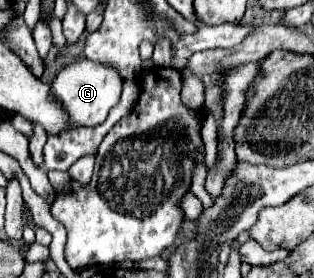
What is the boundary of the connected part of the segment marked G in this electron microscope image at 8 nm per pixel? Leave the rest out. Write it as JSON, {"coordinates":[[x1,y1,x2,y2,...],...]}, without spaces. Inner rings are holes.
{"coordinates":[[80,60,80,62,74,62,74,64,58,70,54,80,50,82,50,94,68,112,68,122,72,128,102,124,106,120,110,108,114,104,118,104,120,90,122,90,122,78,118,76,118,72,110,66,94,64,92,60]]}

